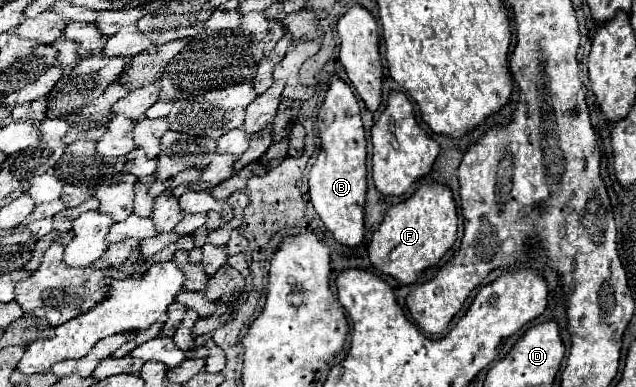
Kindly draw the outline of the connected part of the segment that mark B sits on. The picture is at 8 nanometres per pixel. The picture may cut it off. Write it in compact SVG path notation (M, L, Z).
M333 77L327 97L319 109L319 131L323 153L309 171L309 197L325 227L345 247L359 247L365 235L365 193L367 193L367 141L361 123L357 97L347 83Z

